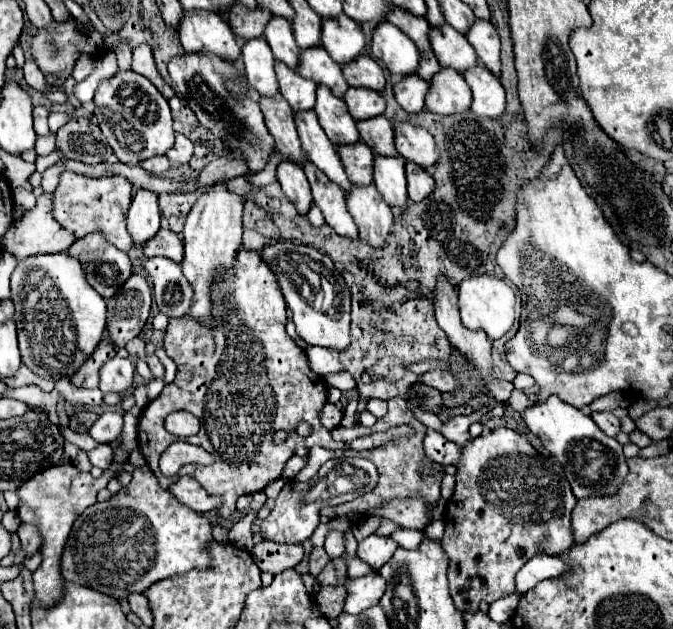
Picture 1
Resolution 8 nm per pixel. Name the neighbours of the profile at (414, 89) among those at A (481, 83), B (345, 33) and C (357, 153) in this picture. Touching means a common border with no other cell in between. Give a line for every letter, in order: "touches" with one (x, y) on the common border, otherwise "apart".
A: apart
B: apart
C: apart

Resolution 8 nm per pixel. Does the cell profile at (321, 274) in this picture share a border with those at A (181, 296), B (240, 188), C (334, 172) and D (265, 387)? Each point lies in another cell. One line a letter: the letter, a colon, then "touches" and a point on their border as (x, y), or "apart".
A: apart
B: apart
C: apart
D: touches (276, 281)

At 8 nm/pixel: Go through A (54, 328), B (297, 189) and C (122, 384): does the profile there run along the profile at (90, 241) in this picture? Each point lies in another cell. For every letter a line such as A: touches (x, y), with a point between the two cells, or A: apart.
A: touches (85, 277)
B: apart
C: apart

